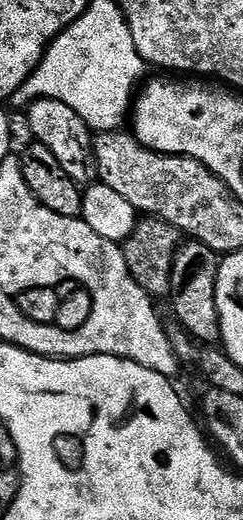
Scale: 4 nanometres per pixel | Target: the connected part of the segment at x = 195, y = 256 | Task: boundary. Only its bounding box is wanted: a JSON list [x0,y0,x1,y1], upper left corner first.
[169,238,221,345]

